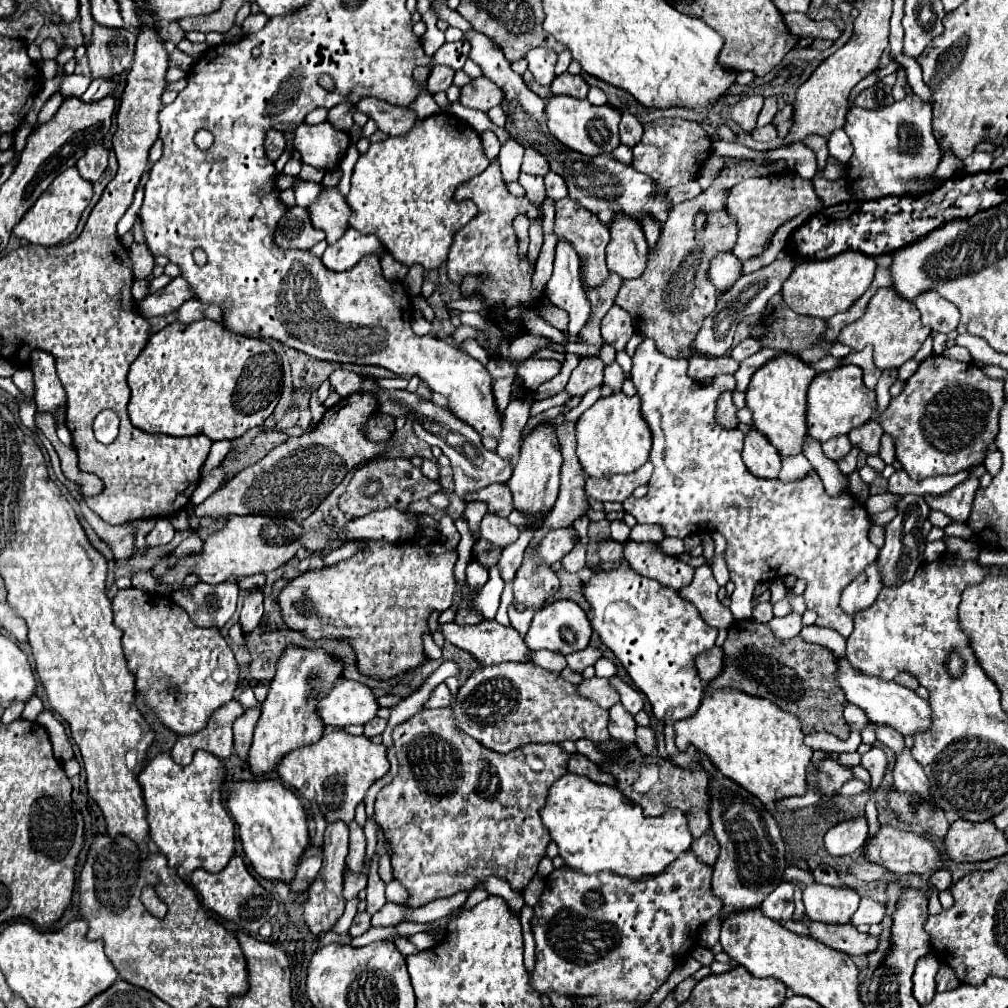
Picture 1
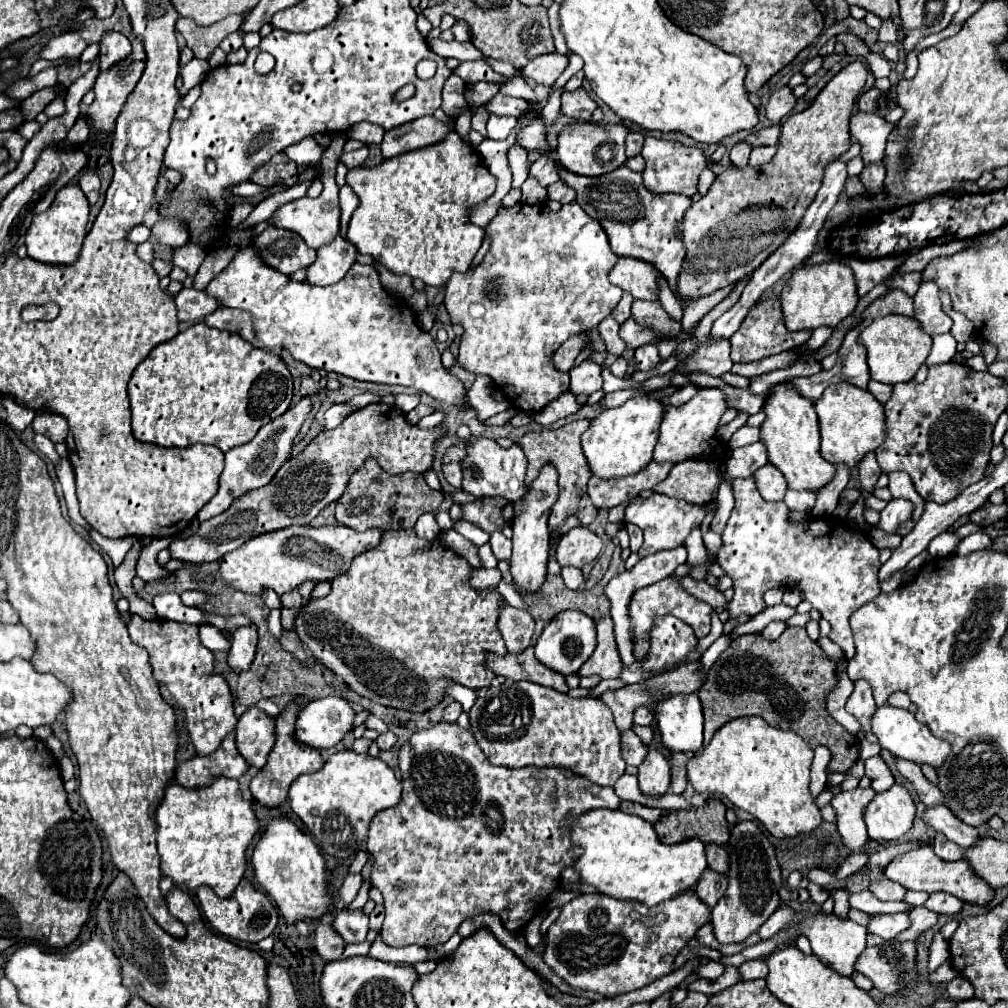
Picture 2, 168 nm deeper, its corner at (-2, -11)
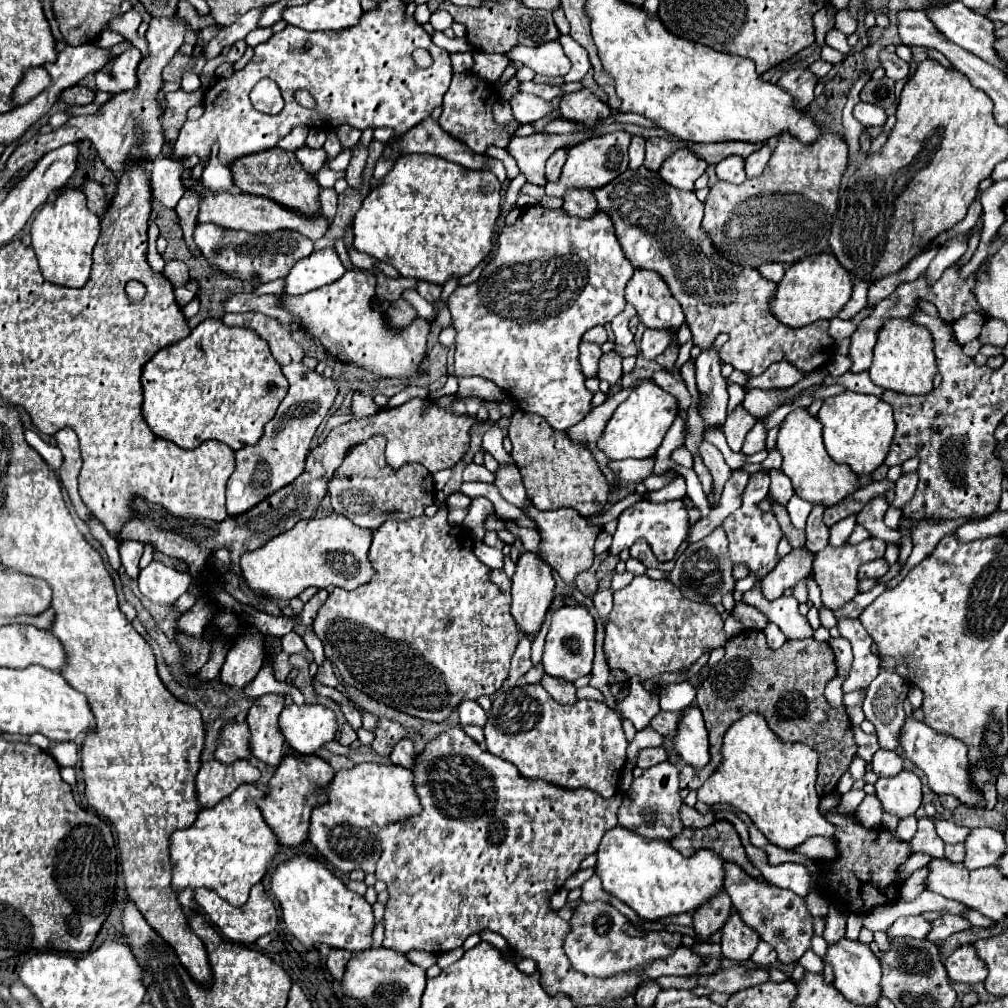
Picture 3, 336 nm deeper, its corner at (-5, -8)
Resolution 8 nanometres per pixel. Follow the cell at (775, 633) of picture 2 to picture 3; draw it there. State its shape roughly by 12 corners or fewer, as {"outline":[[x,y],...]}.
{"outline":[[775,623],[763,629],[767,637],[767,645],[773,649],[787,641]]}

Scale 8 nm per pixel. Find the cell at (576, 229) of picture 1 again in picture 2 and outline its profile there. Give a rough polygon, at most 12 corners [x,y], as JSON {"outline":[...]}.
{"outline":[[578,202],[500,208],[452,274],[456,360],[516,410],[564,394],[554,350],[620,302]]}

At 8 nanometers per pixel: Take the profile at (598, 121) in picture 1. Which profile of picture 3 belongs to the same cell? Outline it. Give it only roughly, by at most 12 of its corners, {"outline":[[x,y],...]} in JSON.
{"outline":[[615,131],[567,149],[559,181],[567,187],[597,189],[627,169],[631,135]]}

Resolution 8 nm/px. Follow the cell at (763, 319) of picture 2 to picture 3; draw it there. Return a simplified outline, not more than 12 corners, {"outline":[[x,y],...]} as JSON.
{"outline":[[655,171],[591,191],[635,269],[663,275],[723,363],[827,363],[829,321],[791,329],[777,283],[723,259],[703,203]]}

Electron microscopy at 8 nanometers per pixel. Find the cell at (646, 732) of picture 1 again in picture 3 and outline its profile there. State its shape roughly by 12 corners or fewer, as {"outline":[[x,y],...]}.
{"outline":[[643,771],[619,807],[619,825],[671,839],[683,825],[679,771]]}

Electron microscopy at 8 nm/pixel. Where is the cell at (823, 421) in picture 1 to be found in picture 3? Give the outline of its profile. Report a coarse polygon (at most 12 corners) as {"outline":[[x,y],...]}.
{"outline":[[843,391],[817,413],[835,463],[871,475],[895,431],[893,407]]}

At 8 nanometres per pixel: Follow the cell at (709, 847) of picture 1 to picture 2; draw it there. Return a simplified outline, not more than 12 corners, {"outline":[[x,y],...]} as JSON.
{"outline":[[708,868],[694,892],[712,910],[728,878]]}

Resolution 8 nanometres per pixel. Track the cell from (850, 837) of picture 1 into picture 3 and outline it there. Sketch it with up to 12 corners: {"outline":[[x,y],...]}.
{"outline":[[911,771],[881,777],[883,813],[897,819],[921,807],[921,781]]}

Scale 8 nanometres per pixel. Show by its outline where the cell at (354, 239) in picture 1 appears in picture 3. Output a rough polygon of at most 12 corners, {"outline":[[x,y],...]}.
{"outline":[[335,247],[313,251],[287,275],[285,293],[337,281],[345,267]]}

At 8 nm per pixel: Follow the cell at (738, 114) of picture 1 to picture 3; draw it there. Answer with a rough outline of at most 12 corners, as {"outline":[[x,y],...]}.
{"outline":[[729,155],[717,165],[717,177],[729,183],[747,179],[745,159]]}

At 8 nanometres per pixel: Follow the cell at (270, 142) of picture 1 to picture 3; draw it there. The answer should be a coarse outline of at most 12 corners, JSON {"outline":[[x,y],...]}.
{"outline":[[279,147],[239,159],[233,181],[303,215],[319,183]]}

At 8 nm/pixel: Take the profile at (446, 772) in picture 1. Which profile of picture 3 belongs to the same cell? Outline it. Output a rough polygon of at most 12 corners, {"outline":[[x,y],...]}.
{"outline":[[459,725],[383,825],[385,949],[491,929],[583,1007],[689,977],[689,947],[595,979],[551,895],[623,795],[519,775]]}

